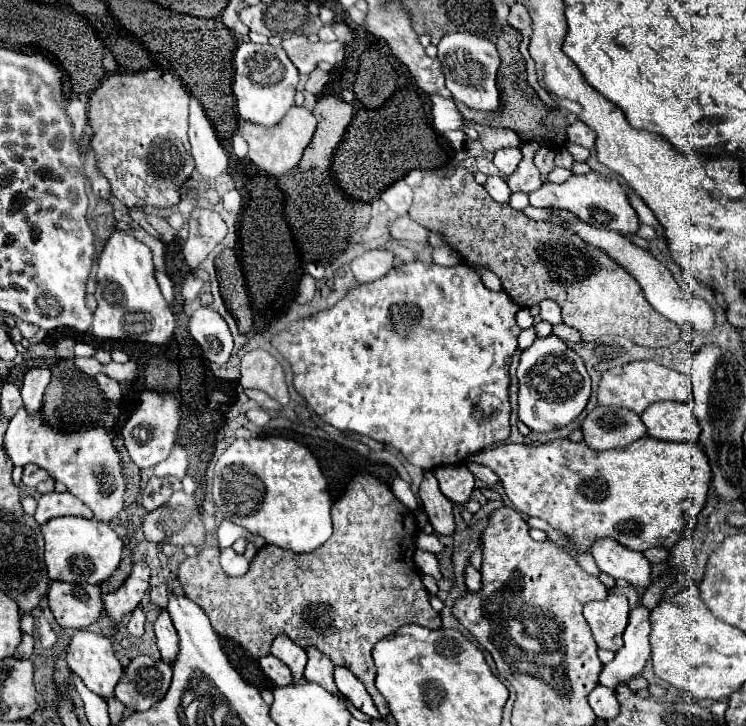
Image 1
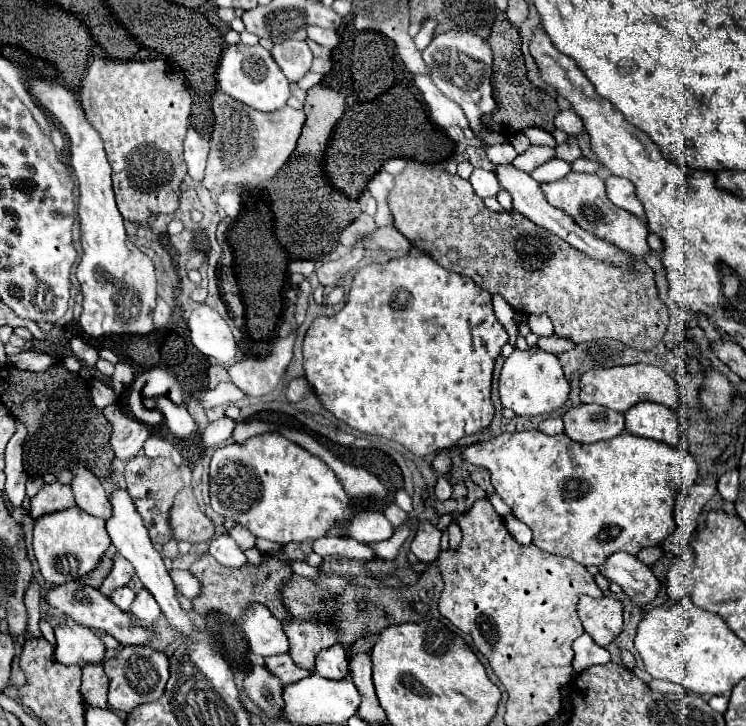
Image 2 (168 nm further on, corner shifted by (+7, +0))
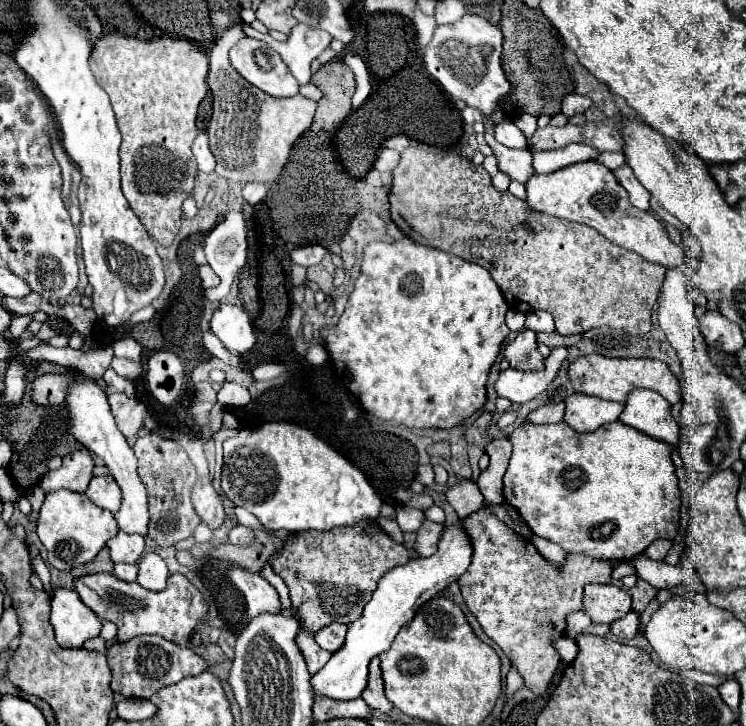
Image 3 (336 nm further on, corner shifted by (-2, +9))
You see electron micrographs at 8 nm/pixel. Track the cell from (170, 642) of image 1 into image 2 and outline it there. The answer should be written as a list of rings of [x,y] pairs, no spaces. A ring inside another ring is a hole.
[[[140,591],[138,593],[138,597],[136,597],[136,601],[132,603],[132,611],[130,611],[132,615],[136,615],[136,619],[138,621],[144,621],[146,625],[154,625],[158,619],[160,619],[160,607],[158,607],[158,603],[156,603],[156,599],[152,597],[152,593],[150,591]]]

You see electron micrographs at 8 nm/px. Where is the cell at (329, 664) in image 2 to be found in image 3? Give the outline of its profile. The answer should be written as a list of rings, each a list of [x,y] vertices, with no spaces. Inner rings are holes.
[[[333,622],[333,624],[321,628],[321,630],[315,634],[315,642],[317,642],[321,648],[333,652],[333,650],[339,650],[339,648],[343,646],[345,634],[347,634],[347,626],[345,626],[345,624],[339,624],[339,622]]]

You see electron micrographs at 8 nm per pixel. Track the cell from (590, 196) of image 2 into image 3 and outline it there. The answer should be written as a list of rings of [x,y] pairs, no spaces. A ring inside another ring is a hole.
[[[595,160],[577,162],[549,174],[535,174],[527,180],[525,188],[527,204],[537,212],[587,224],[595,228],[601,236],[605,236],[611,244],[627,248],[645,258],[647,262],[661,264],[665,268],[685,266],[685,252],[681,246],[669,240],[663,222],[657,220],[651,212],[643,212],[631,206],[625,188],[617,182],[613,172]]]

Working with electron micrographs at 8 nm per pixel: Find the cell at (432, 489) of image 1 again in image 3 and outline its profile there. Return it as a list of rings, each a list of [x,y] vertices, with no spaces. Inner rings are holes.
[[[423,522],[423,526],[417,530],[417,540],[415,540],[413,550],[423,558],[433,556],[437,550],[435,546],[437,546],[437,536],[441,536],[441,530],[443,530],[441,524]]]

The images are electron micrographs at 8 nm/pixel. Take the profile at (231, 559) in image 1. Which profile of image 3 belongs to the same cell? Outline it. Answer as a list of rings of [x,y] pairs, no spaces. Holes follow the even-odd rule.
[[[235,526],[229,532],[229,540],[231,544],[237,544],[237,546],[251,546],[255,542],[255,532],[245,526]]]

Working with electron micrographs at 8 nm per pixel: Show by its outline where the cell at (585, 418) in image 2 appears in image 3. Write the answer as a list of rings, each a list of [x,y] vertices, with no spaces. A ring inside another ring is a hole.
[[[573,394],[565,398],[565,422],[575,432],[593,432],[603,424],[609,424],[619,418],[623,404],[621,402],[609,402],[593,396]]]

